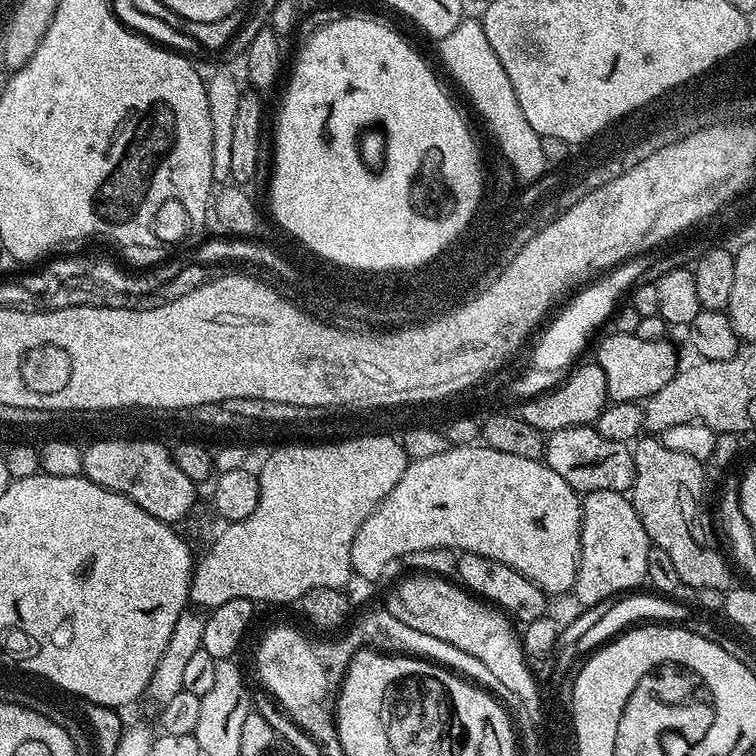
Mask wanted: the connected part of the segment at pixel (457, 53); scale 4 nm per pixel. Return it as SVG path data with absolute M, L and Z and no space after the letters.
M461 18L450 34L439 39L444 44L444 65L456 72L456 80L468 88L468 96L476 100L476 108L480 108L480 112L488 116L488 124L496 128L496 136L500 136L500 144L504 144L504 152L508 152L508 167L513 168L521 181L539 179L546 172L540 135L526 122L526 114L522 114L522 106L518 106L518 94L514 94L502 62L498 62L498 54L494 54L486 38L483 23L479 19Z

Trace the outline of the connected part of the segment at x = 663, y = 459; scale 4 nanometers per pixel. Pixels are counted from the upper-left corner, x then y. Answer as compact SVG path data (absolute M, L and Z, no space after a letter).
M659 438L648 439L652 440L641 439L632 453L636 480L630 489L630 499L649 541L666 550L678 569L681 585L689 584L693 590L709 588L727 592L734 584L734 568L722 544L720 549L716 541L714 516L708 513L708 496L704 493L705 465L690 458L690 454L669 450Z

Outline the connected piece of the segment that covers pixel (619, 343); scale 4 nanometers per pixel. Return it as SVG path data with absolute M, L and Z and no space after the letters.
M611 334L600 344L594 356L595 363L600 365L602 374L606 374L609 401L631 400L643 402L653 396L678 371L676 348L668 338L646 341L635 334Z

